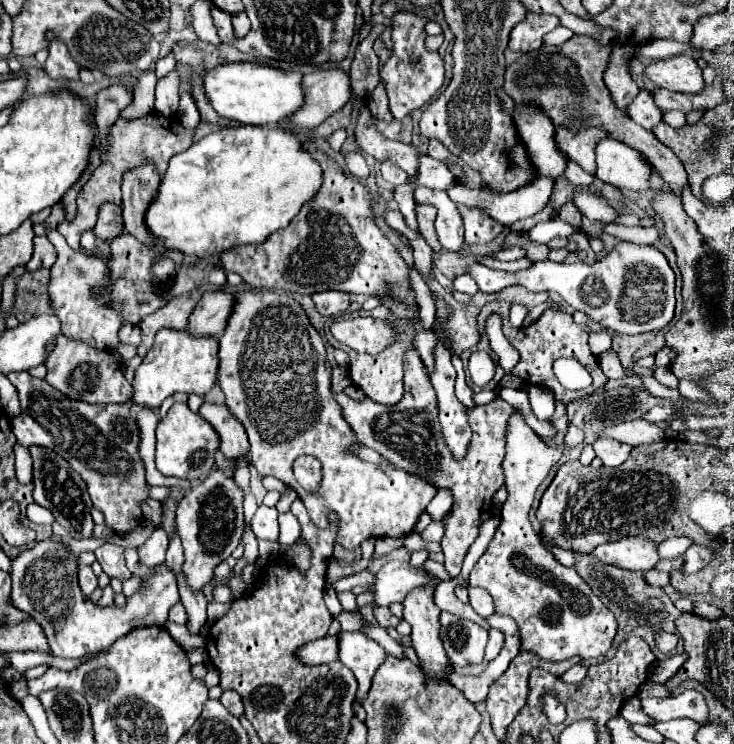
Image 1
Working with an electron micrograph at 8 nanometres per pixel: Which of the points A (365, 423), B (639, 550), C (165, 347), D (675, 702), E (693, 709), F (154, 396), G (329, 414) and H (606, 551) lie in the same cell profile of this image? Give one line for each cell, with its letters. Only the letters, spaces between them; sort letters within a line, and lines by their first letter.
A
B H
C F
D E
G

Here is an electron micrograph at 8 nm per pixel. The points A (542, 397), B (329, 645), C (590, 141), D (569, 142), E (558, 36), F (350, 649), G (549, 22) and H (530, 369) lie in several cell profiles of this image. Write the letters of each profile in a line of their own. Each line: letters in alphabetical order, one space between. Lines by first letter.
A
B
C D
E
F
G
H

